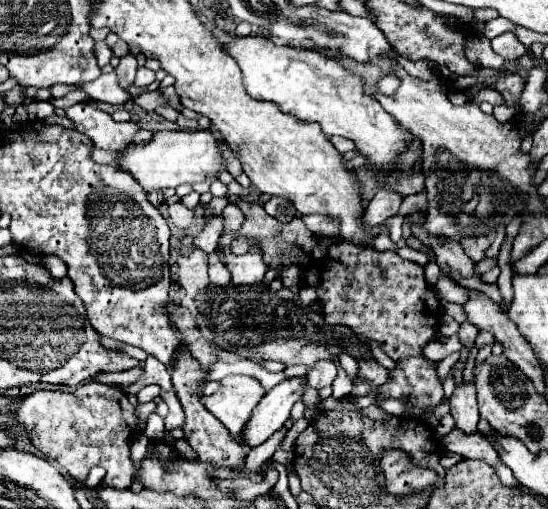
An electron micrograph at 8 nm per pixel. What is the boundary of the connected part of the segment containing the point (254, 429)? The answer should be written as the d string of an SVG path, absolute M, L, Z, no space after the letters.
M286 379L272 391L268 391L252 411L252 417L244 425L244 431L240 431L240 441L250 449L262 445L274 431L278 431L286 423L292 405L300 399L304 389L306 379Z

